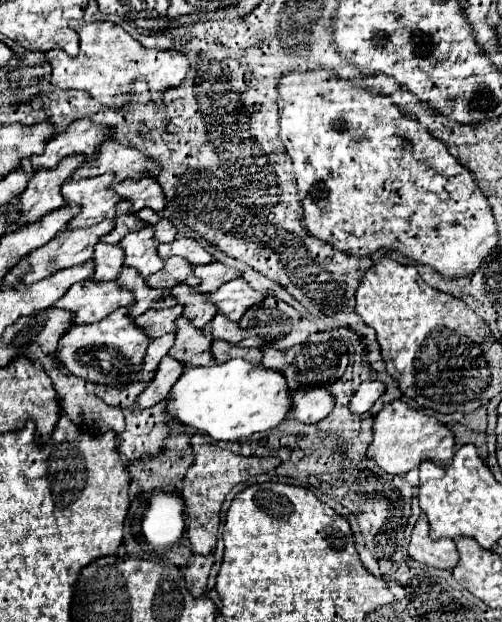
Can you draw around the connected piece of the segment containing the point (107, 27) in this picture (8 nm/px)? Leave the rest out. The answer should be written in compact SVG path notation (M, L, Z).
M109 21L95 23L77 23L81 51L77 57L67 57L59 49L47 51L47 59L53 67L53 85L59 89L81 89L87 91L95 101L119 111L131 99L129 87L133 87L137 77L149 81L151 101L157 107L163 107L163 93L179 87L189 71L189 59L177 51L153 51L139 45L123 27Z

